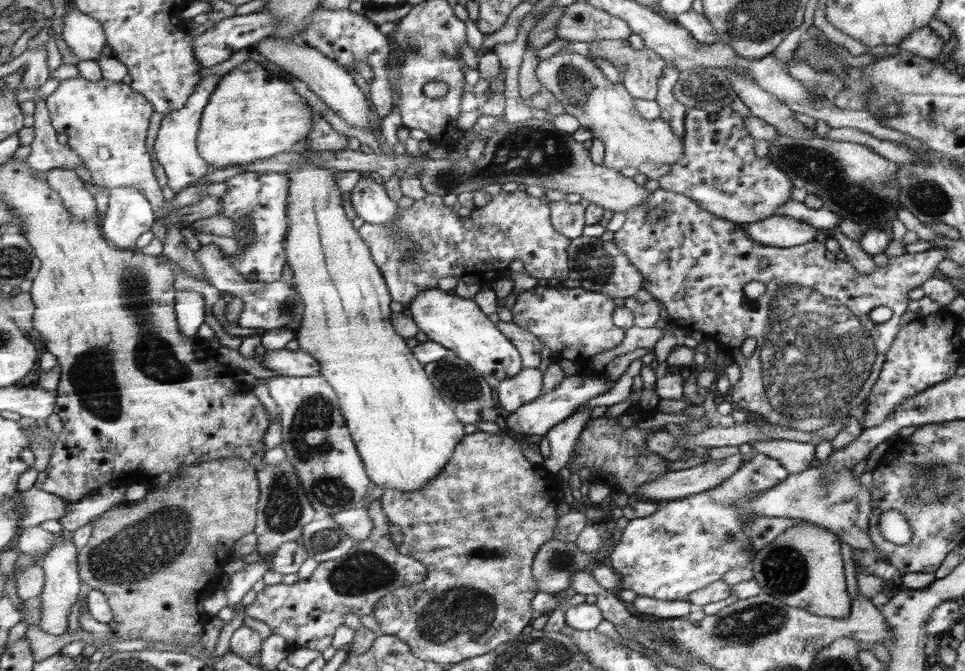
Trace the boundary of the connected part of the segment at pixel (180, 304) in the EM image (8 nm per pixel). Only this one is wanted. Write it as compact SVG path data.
M193 290L175 291L175 313L178 315L178 323L187 337L194 337L198 327L204 324L207 304L205 298Z

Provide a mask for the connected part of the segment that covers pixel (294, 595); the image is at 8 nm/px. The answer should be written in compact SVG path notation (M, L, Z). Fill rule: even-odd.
M378 499L372 501L369 503L367 511L373 523L378 524L370 538L355 542L345 555L336 560L319 563L309 578L299 579L291 585L283 583L266 585L262 591L257 593L255 601L244 607L246 616L267 624L273 634L282 636L288 642L291 650L307 648L317 650L322 654L332 644L332 636L334 636L336 628L344 624L344 616L350 614L354 614L356 617L372 615L377 602L391 590L422 582L427 577L427 567L423 565L423 562L410 555L405 555L397 549L391 537L391 524L388 522L382 502Z

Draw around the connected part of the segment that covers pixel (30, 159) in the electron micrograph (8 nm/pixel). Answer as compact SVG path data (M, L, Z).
M42 97L33 99L36 101L36 110L32 114L34 121L34 141L29 145L31 153L24 160L26 166L36 172L36 176L46 176L50 170L71 170L83 167L78 154L67 144L57 141L57 132L51 123L47 104Z

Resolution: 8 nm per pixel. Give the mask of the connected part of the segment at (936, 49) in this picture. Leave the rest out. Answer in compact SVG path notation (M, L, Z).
M923 26L909 36L899 45L902 51L914 53L916 56L930 60L941 61L942 50L946 40L941 38L929 26Z

